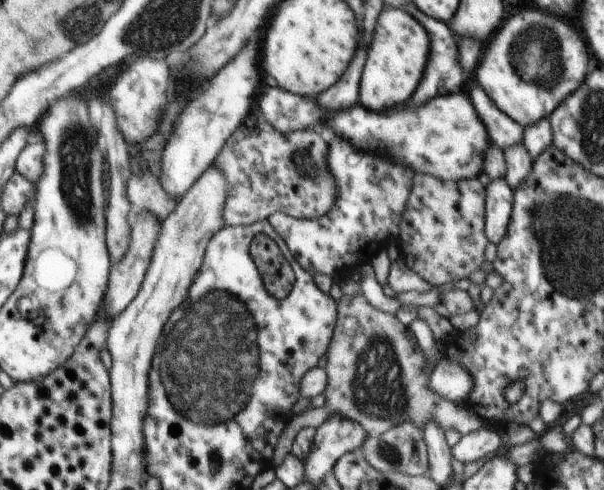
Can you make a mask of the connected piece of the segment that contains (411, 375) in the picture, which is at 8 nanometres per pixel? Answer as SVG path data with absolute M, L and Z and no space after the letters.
M356 294L354 298L344 295L336 306L338 320L335 334L332 334L325 354L328 360L325 367L328 384L323 392L326 404L293 415L276 444L272 462L274 469L291 453L300 430L308 426L317 429L332 414L358 422L369 436L380 436L403 422L412 422L418 430L422 430L428 422L434 422L442 430L454 428L462 435L484 426L482 420L465 404L442 398L428 388L434 366L430 366L426 354L420 350L410 326L405 326L396 315L370 306L363 294Z

